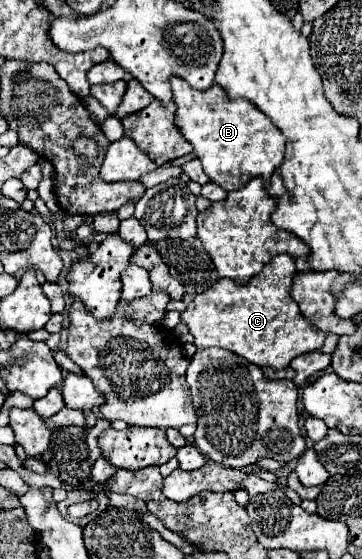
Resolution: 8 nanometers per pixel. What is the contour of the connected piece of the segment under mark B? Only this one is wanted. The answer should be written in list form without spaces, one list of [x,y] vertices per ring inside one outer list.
[[[171,76],[171,88],[173,102],[177,106],[175,126],[179,128],[183,138],[193,144],[205,174],[215,184],[231,192],[233,170],[239,170],[243,184],[255,176],[261,176],[271,196],[277,198],[285,192],[281,180],[273,176],[277,166],[283,162],[285,138],[279,128],[275,128],[267,120],[267,116],[263,116],[263,112],[255,110],[255,106],[247,100],[229,100],[227,92],[219,84],[213,84],[207,90],[195,90],[183,78]]]

